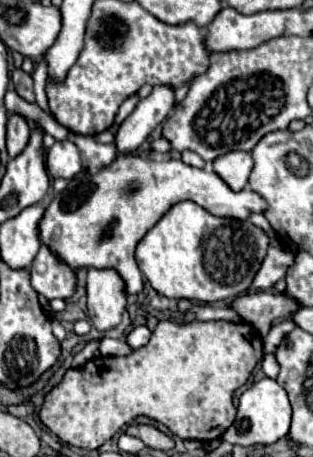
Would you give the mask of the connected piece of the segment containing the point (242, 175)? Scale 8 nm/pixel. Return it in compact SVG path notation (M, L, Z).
M232 151L224 157L212 161L212 169L226 181L232 191L242 191L248 185L248 175L252 171L252 157L244 151Z

